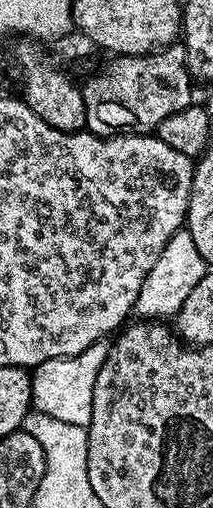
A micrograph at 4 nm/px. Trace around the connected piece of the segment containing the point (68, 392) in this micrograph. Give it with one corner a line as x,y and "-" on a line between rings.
105,344
89,345
75,357
57,357
33,366
30,379
32,405
39,413
52,415
62,423
89,426
92,419
92,391
96,387
96,375
104,363
108,349

